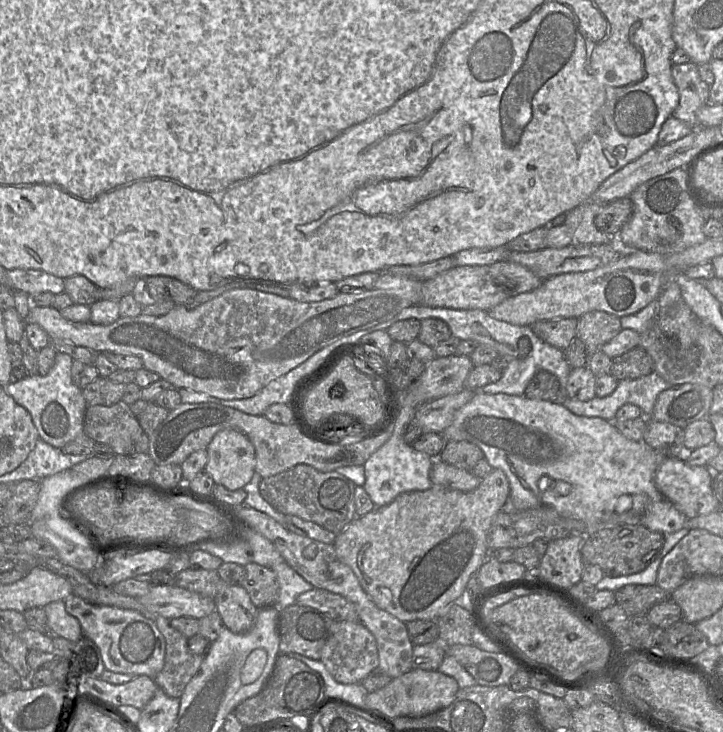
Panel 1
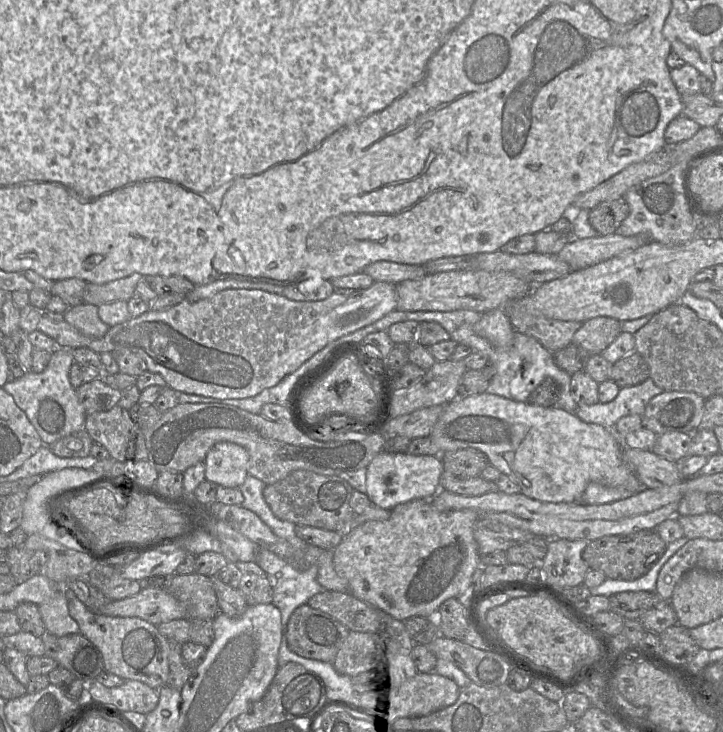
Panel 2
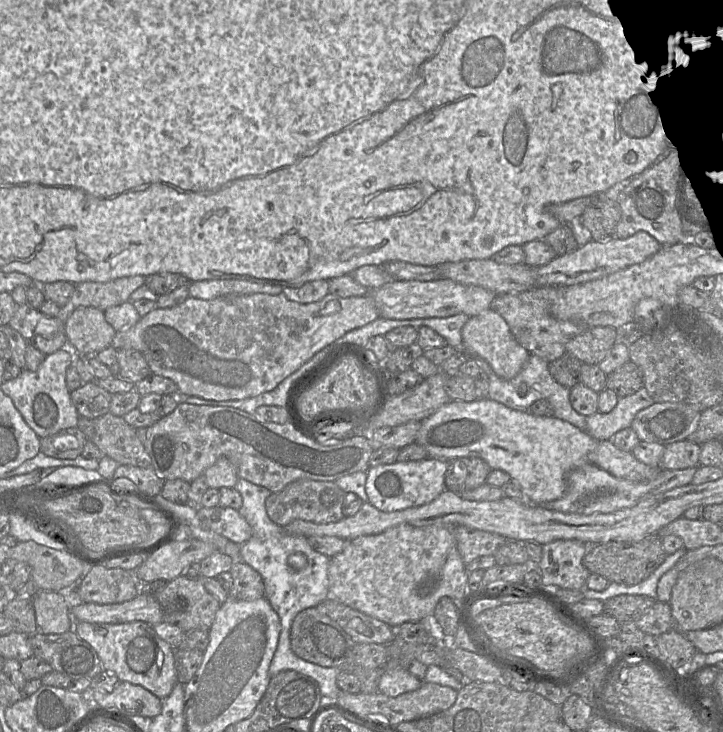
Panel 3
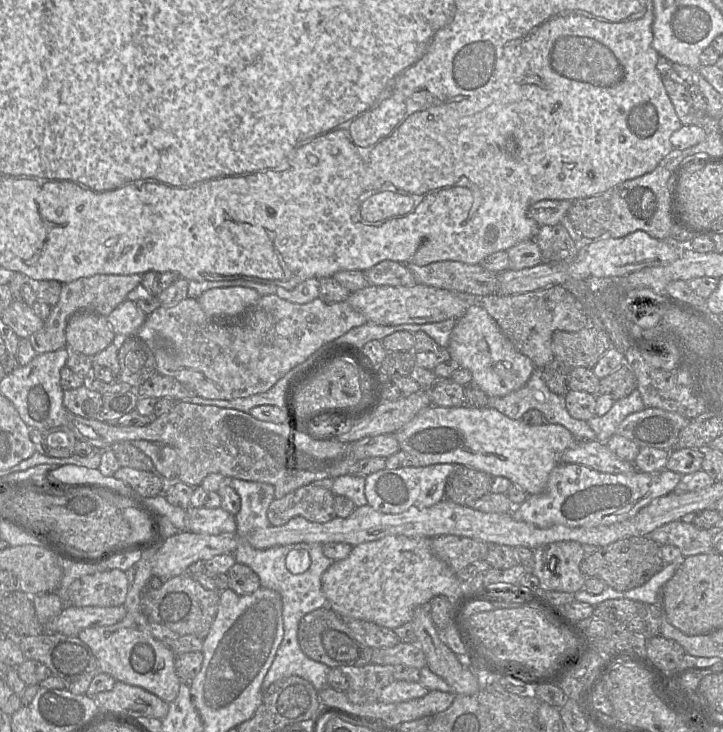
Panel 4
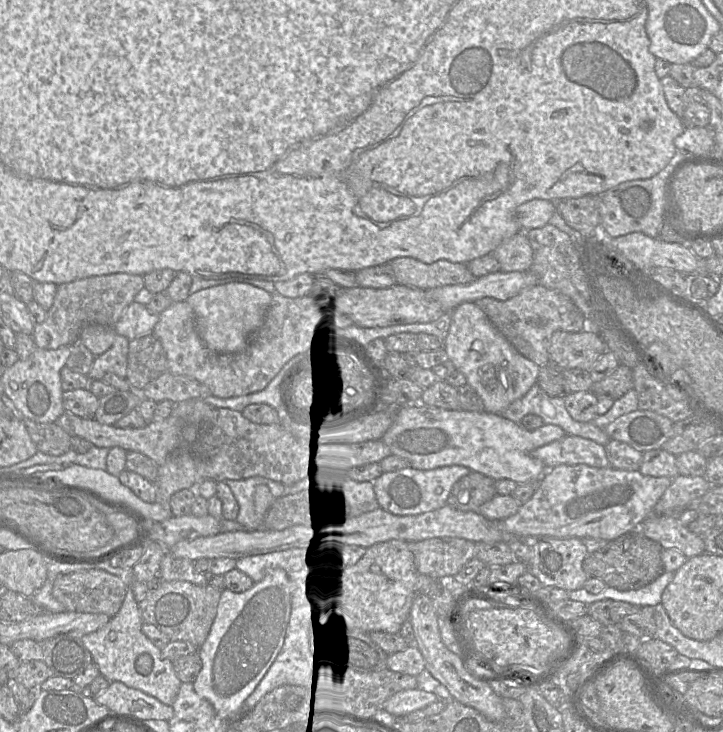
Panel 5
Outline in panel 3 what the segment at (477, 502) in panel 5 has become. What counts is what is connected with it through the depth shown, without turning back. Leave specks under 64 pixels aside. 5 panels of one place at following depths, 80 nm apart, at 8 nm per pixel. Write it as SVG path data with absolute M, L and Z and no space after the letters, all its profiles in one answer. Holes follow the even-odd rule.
M463 457L447 461L445 489L460 495L486 483L492 469L478 457Z

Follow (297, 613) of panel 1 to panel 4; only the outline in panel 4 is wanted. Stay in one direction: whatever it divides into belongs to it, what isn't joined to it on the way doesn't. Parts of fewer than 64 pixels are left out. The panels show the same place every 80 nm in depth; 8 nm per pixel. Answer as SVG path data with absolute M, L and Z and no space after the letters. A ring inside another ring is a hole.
M327 606L302 617L298 626L298 641L306 656L329 668L361 667L371 663L373 649L368 647L359 635L346 626L341 617Z

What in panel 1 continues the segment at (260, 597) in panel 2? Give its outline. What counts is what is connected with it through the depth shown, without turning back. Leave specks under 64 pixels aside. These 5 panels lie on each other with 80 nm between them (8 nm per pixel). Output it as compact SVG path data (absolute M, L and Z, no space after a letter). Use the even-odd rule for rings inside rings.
M252 562L247 564L245 569L243 587L252 603L258 609L277 606L280 585L276 573L270 568Z

